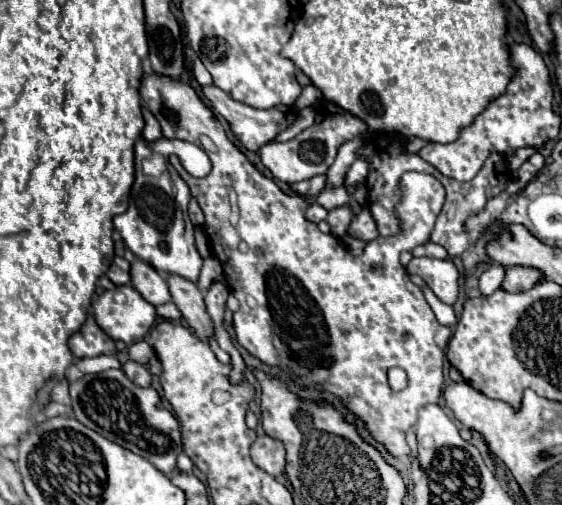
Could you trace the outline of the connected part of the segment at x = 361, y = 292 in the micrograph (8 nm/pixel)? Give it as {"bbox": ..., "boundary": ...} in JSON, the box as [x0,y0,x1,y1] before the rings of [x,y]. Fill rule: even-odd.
{"bbox":[140,72,452,464],"boundary":[[[146,72],[140,80],[140,96],[146,102],[148,110],[160,122],[164,138],[178,138],[198,144],[198,136],[206,134],[218,148],[216,154],[208,154],[212,162],[212,172],[204,180],[198,180],[200,194],[196,192],[196,178],[182,168],[176,156],[170,158],[170,164],[176,168],[176,172],[188,184],[192,196],[198,200],[206,216],[204,228],[210,238],[212,252],[222,262],[224,272],[230,278],[228,286],[240,302],[240,310],[234,312],[234,332],[238,344],[260,362],[268,366],[278,366],[294,374],[298,386],[334,394],[364,424],[370,436],[378,444],[382,444],[392,456],[404,460],[406,464],[418,464],[418,458],[410,452],[406,444],[406,430],[416,424],[418,410],[424,404],[440,400],[444,386],[444,356],[452,330],[438,324],[422,290],[412,284],[410,276],[400,264],[400,252],[412,252],[416,246],[428,242],[434,230],[434,222],[446,200],[444,186],[428,174],[402,174],[400,200],[394,206],[394,214],[400,220],[400,232],[386,238],[378,236],[366,244],[360,256],[350,256],[338,238],[334,238],[332,234],[322,234],[316,224],[304,218],[308,204],[302,196],[282,192],[270,178],[264,178],[246,160],[246,156],[226,138],[222,124],[216,120],[210,108],[188,84],[170,76]],[[230,188],[234,188],[238,200],[238,224],[230,224]],[[240,242],[246,242],[246,252],[238,250]],[[392,366],[400,366],[408,374],[408,386],[402,392],[394,392],[388,386],[386,372]]]}

